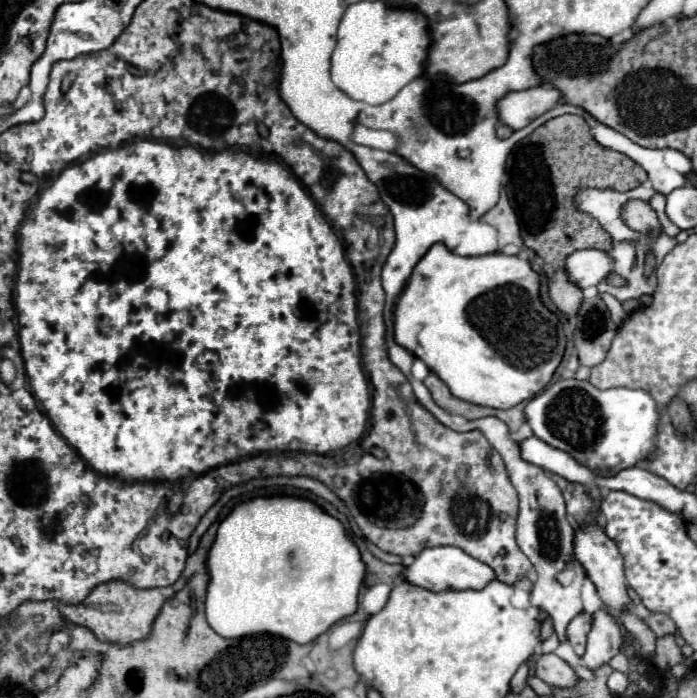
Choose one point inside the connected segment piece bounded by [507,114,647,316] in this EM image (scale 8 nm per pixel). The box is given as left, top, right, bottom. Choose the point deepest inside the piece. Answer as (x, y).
(546, 170)

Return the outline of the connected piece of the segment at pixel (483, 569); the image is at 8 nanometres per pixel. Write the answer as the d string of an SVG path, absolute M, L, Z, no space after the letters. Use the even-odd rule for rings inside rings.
M439 546L439 548L427 548L419 556L415 556L415 562L411 566L407 566L405 578L407 578L407 582L427 588L431 592L467 590L467 588L481 590L495 578L495 572L487 564L471 558L469 554L465 554L463 550L459 550L455 546Z

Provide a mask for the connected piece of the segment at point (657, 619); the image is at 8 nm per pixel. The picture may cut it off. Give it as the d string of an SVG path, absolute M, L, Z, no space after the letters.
M651 614L645 624L657 634L657 636L665 636L667 632L675 632L675 622L667 616L667 614Z

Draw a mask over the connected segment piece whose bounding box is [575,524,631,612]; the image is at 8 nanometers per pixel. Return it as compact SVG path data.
M591 524L591 526L583 526L577 530L577 534L575 534L575 558L581 562L589 580L597 586L601 600L609 608L613 608L617 612L631 610L631 598L627 594L627 584L625 584L625 574L623 574L623 558L619 554L619 548L615 546L615 542L611 538L607 538L607 534L603 532L601 526Z

